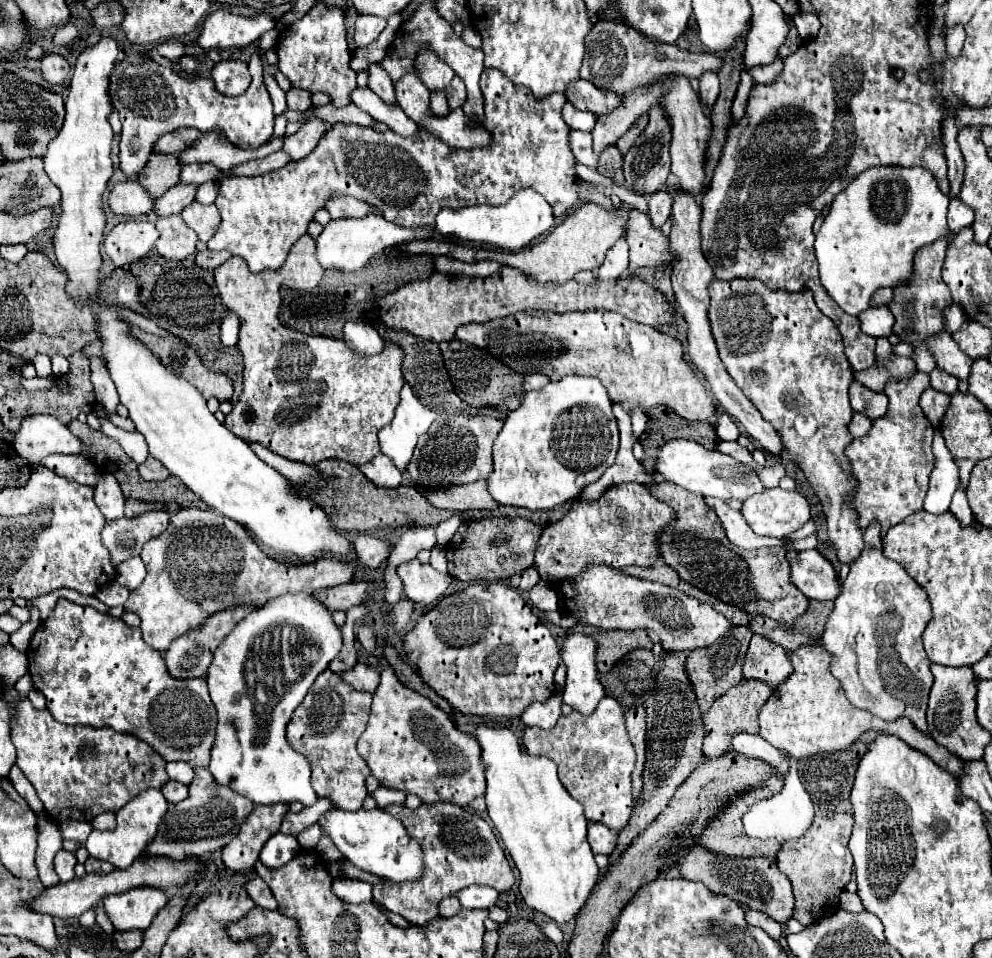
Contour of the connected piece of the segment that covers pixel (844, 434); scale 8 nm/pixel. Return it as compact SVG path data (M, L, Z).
M712 280L710 286L712 302L710 302L710 318L712 318L712 334L716 338L720 358L740 386L740 390L748 396L748 400L758 408L766 422L774 426L774 430L782 438L782 458L792 460L800 466L806 480L814 488L820 504L824 508L828 520L828 536L834 542L838 558L842 562L852 562L862 550L862 530L858 526L858 512L852 506L856 478L852 476L852 466L848 456L844 454L846 446L852 442L848 434L848 422L852 420L852 406L848 400L848 388L854 380L854 372L848 366L848 360L842 350L842 338L836 330L836 324L828 320L826 314L818 310L814 304L812 292L772 292L760 280Z

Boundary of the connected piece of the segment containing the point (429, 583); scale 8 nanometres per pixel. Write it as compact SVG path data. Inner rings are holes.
M418 560L398 566L398 576L404 582L404 596L422 606L436 604L452 582L450 574L440 574L430 564L420 564Z

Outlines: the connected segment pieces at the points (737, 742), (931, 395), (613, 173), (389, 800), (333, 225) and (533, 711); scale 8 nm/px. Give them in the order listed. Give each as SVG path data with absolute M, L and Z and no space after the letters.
M740 732L732 736L732 750L734 752L742 752L750 758L760 758L766 760L768 764L772 764L776 768L778 774L786 776L788 772L788 762L782 758L782 754L768 744L760 734L748 734L748 732Z
M926 388L920 396L920 408L926 414L926 418L932 422L932 426L938 426L946 408L948 408L950 396L934 390L934 388Z
M612 146L612 148L608 148L606 152L600 154L598 172L610 176L614 182L622 182L624 180L624 176L622 176L622 154L618 152L616 146Z
M380 786L376 792L372 792L372 798L376 800L378 808L384 808L384 806L390 806L390 804L402 804L406 794L404 792L396 792L392 788L384 788Z
M368 214L366 218L344 218L344 220L330 220L324 232L316 238L316 260L322 264L324 270L338 270L338 272L354 272L368 264L372 256L380 250L394 246L394 244L410 244L414 240L428 240L434 234L434 226L416 226L404 228L388 222L380 214Z
M560 692L552 694L546 702L534 702L526 708L526 712L520 716L520 720L526 726L538 726L538 728L554 728L560 718L560 706L562 696Z

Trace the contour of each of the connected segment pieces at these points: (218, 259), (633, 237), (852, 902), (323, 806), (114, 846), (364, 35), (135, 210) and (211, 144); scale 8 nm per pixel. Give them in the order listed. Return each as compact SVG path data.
M206 250L206 252L198 252L196 254L196 266L202 268L202 270L214 270L218 268L222 262L226 262L230 258L228 252L212 252L212 250Z
M640 210L628 212L626 222L626 240L630 244L630 270L638 270L642 266L660 268L664 264L672 264L672 254L668 250L668 238L662 236L660 230L650 226L650 220Z
M844 890L842 896L840 896L840 908L842 908L842 910L848 910L848 912L854 912L854 914L864 912L864 906L862 906L858 894L850 894L850 892L846 892L846 890Z
M320 798L314 806L304 808L304 810L298 812L298 814L294 814L294 812L288 810L286 816L284 816L284 820L282 820L282 828L280 828L280 830L286 830L288 834L298 836L304 828L312 826L312 824L316 822L316 818L318 818L320 814L324 814L326 810L330 810L330 802L328 802L328 798Z
M156 788L142 790L136 798L132 798L126 806L120 808L120 812L116 814L118 826L114 830L106 830L106 832L92 830L84 848L90 852L92 858L106 860L114 868L120 868L120 870L128 868L146 850L146 846L156 838L158 826L160 826L160 822L164 820L166 814L168 814L168 802L162 796L162 792L156 790Z
M358 16L356 32L354 32L356 46L368 46L370 42L374 42L384 30L384 26L386 26L386 20L378 16Z
M130 180L124 184L116 184L110 190L108 206L114 214L118 214L122 218L142 220L152 212L154 198L148 196L148 192L142 190L142 186L136 180Z
M204 132L196 142L192 142L186 150L182 150L176 158L180 166L186 164L214 164L220 170L230 170L232 166L254 160L254 158L264 158L276 150L280 150L282 138L272 142L272 148L260 148L260 150L242 150L228 142L228 138L220 132Z

